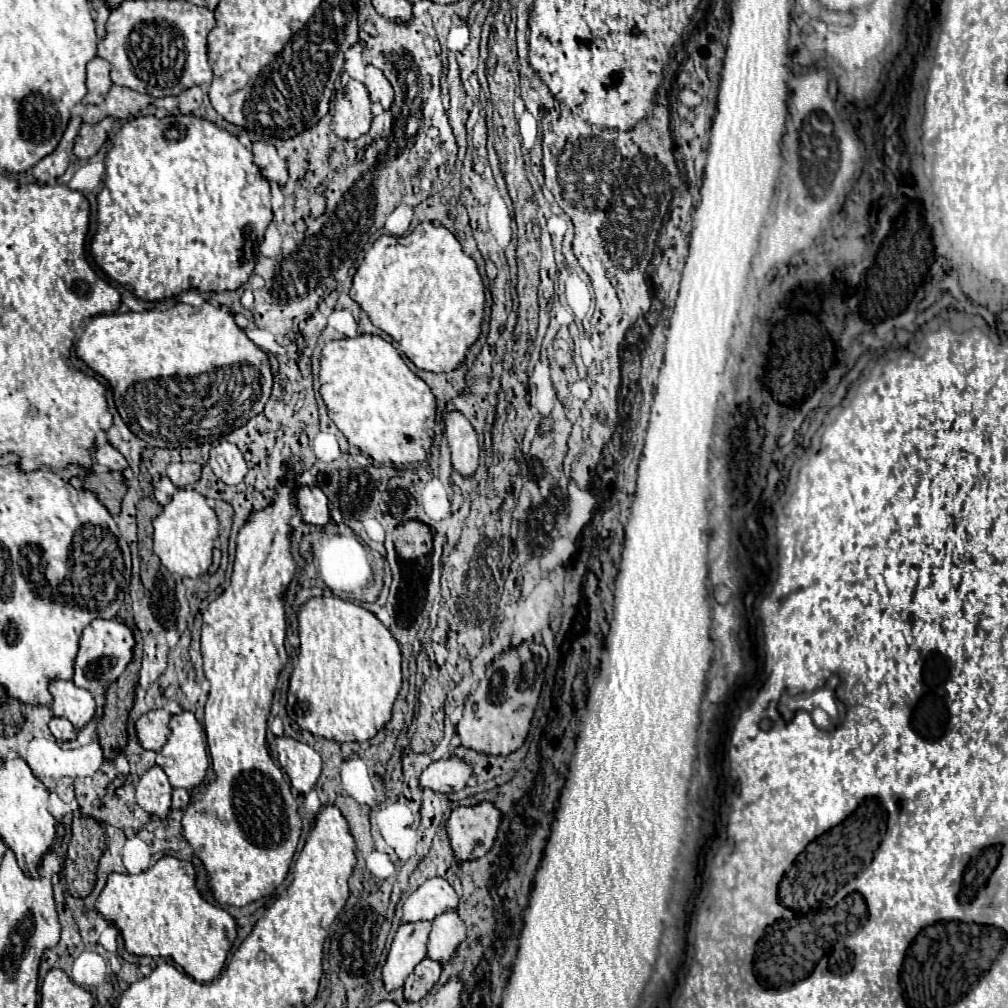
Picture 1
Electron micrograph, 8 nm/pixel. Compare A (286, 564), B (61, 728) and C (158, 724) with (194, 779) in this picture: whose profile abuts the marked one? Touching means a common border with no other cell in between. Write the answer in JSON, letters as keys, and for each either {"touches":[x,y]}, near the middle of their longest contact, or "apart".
{"A":{"touches":[207,748]},"B":"apart","C":{"touches":[168,734]}}

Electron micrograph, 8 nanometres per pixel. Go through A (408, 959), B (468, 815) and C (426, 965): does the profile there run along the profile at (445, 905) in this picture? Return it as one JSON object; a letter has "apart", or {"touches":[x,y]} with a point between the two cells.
{"A":{"touches":[416,922]},"B":"apart","C":"apart"}

